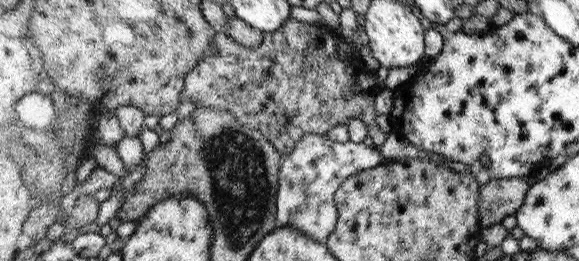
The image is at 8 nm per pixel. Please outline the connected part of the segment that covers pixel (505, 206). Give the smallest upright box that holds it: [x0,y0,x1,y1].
[479,177,529,228]

